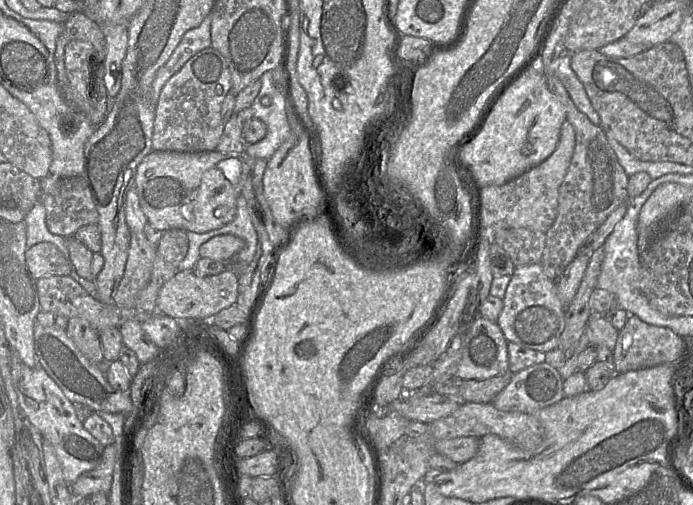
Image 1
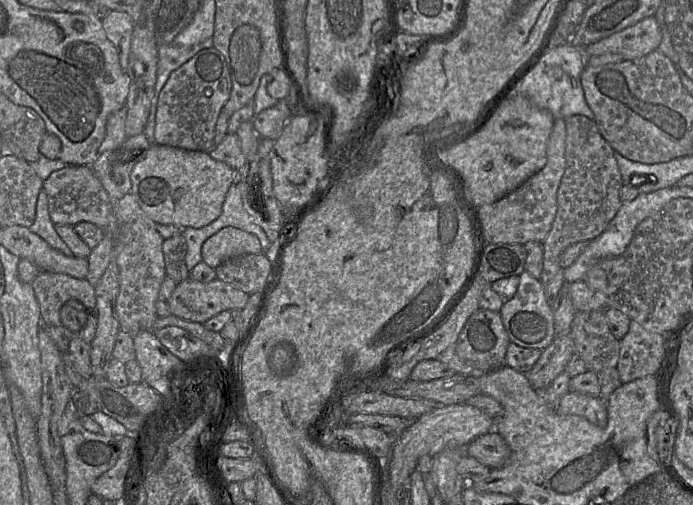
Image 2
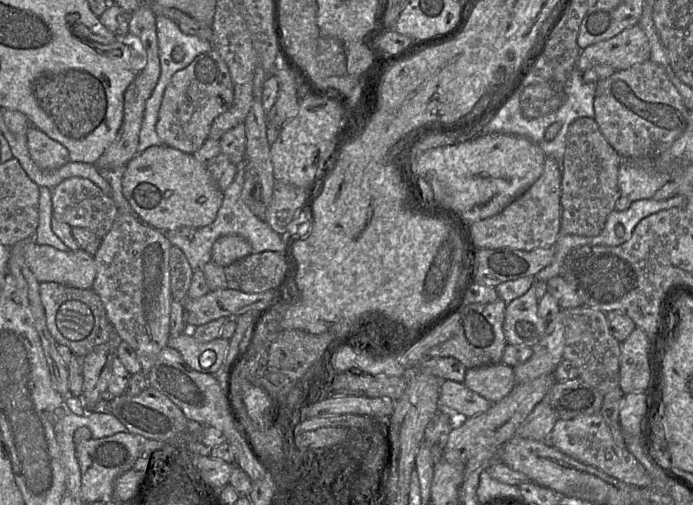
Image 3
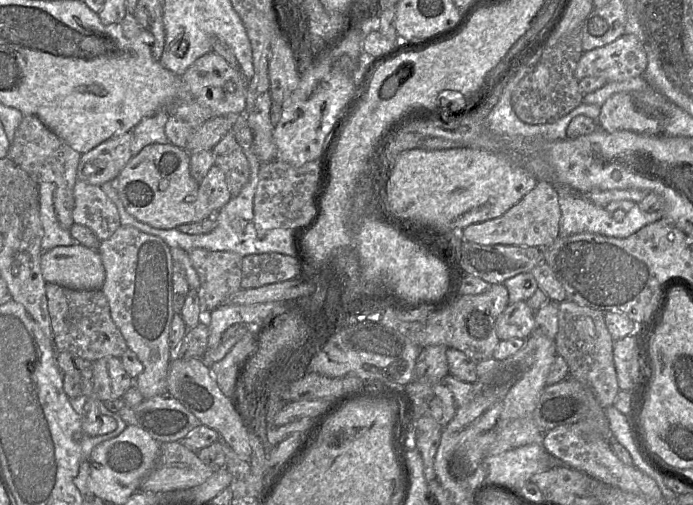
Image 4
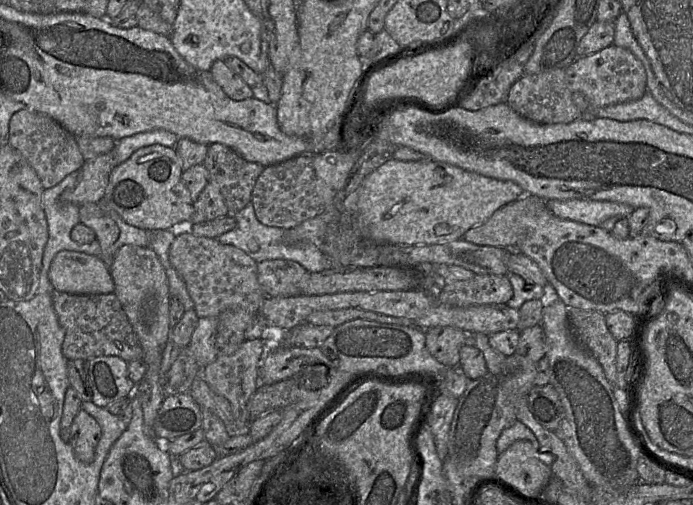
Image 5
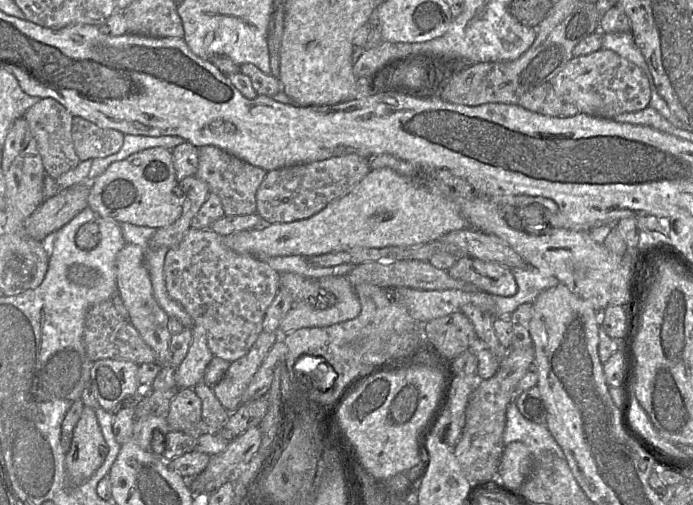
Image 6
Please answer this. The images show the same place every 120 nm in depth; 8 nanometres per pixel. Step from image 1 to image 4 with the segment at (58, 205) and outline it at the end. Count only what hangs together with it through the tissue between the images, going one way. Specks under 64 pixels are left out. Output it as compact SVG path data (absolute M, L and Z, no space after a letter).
M77 180L74 186L73 222L88 227L100 241L121 226L118 209L100 186Z

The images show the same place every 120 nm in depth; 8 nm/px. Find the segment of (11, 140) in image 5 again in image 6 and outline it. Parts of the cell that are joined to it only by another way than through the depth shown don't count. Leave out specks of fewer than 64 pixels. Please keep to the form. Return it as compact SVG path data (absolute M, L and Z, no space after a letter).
M42 98L23 115L36 141L46 175L53 179L73 169L79 162L72 138L71 113L52 98Z

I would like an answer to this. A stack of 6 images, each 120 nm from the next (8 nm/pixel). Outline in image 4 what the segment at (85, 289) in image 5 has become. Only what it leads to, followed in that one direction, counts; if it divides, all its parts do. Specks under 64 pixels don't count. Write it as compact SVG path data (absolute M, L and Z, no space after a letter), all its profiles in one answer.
M78 243L42 253L40 267L46 283L74 290L101 290L105 269L97 250Z

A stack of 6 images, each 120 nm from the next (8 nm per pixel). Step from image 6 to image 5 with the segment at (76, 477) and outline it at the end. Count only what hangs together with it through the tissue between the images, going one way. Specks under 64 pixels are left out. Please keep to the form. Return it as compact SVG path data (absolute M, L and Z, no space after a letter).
M80 409L72 421L70 440L75 457L83 463L91 463L95 449L102 437L100 425L86 411Z

